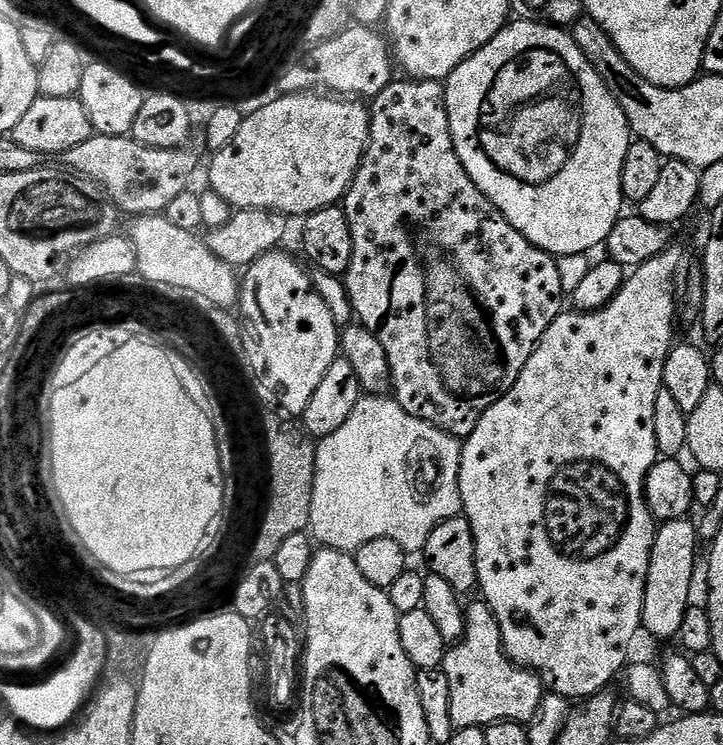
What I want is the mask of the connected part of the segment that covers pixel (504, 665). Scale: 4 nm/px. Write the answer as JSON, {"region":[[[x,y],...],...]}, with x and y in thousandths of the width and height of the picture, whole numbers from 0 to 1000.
{"region":[[[658,803],[654,811],[649,809],[643,815],[642,854],[615,874],[611,895],[617,910],[622,910],[622,964],[627,979],[671,979],[675,973],[687,972],[696,966],[729,974],[747,957],[747,945],[755,933],[752,917],[741,903],[732,897],[719,895],[697,877],[694,846],[689,840],[689,830],[683,830],[678,813],[668,803]]]}

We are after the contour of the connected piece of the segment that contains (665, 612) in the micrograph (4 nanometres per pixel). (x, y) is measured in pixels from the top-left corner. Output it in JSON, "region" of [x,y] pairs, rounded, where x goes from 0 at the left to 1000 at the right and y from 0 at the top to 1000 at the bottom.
{"region":[[[956,697],[921,699],[907,710],[899,744],[893,803],[888,808],[888,843],[907,859],[934,860],[943,846],[943,830],[954,815],[957,777],[963,773],[963,703]]]}

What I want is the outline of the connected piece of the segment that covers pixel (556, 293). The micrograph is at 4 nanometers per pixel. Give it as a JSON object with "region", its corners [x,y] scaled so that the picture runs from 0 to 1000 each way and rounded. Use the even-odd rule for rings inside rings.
{"region":[[[568,105],[544,106],[542,111],[534,115],[534,121],[524,123],[513,136],[512,154],[515,158],[515,168],[512,169],[512,180],[509,181],[509,199],[503,203],[503,211],[495,223],[492,236],[487,240],[487,248],[481,251],[481,259],[476,262],[473,270],[476,286],[484,298],[484,314],[490,319],[490,346],[484,346],[484,357],[476,364],[473,374],[479,384],[479,389],[484,395],[484,405],[487,407],[487,417],[491,428],[497,431],[502,439],[510,440],[513,446],[521,447],[528,459],[528,470],[534,470],[534,481],[539,486],[539,502],[542,503],[541,525],[545,528],[545,536],[556,545],[556,550],[562,550],[562,556],[567,556],[573,561],[586,564],[591,569],[596,569],[599,576],[610,580],[620,580],[624,585],[632,588],[646,588],[650,583],[656,583],[656,572],[661,572],[667,556],[672,556],[672,550],[678,550],[678,545],[683,545],[683,540],[689,540],[689,534],[700,530],[705,523],[705,518],[711,518],[716,502],[722,502],[728,486],[733,486],[733,475],[739,475],[739,470],[744,464],[750,448],[755,448],[755,443],[759,438],[775,426],[776,419],[781,417],[783,396],[777,389],[776,369],[772,368],[772,357],[769,356],[770,345],[762,344],[758,338],[751,338],[744,330],[739,330],[732,325],[726,317],[716,314],[716,309],[711,309],[711,303],[705,303],[705,298],[700,298],[700,293],[672,266],[672,260],[667,260],[667,255],[661,255],[661,250],[653,243],[650,234],[645,234],[645,228],[639,223],[639,217],[631,205],[628,185],[622,180],[622,158],[620,157],[620,149],[614,141],[614,113],[610,111],[610,109],[573,107]]]}

